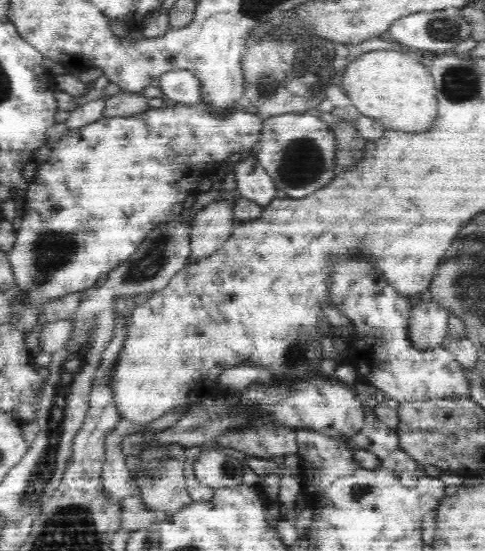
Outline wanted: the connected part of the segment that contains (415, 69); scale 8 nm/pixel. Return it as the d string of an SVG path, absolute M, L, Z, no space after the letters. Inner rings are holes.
M371 51L339 73L342 91L358 111L379 119L387 130L427 131L437 117L436 89L427 67L399 51Z

